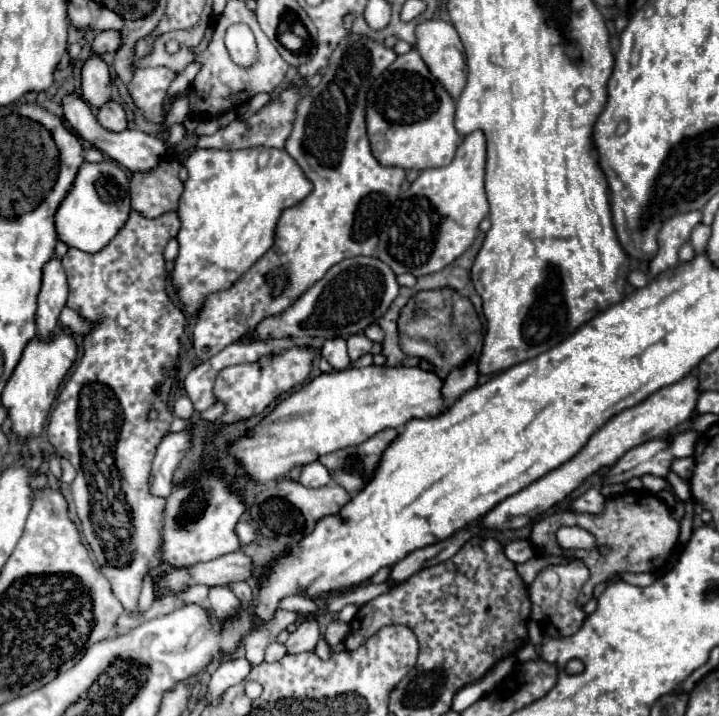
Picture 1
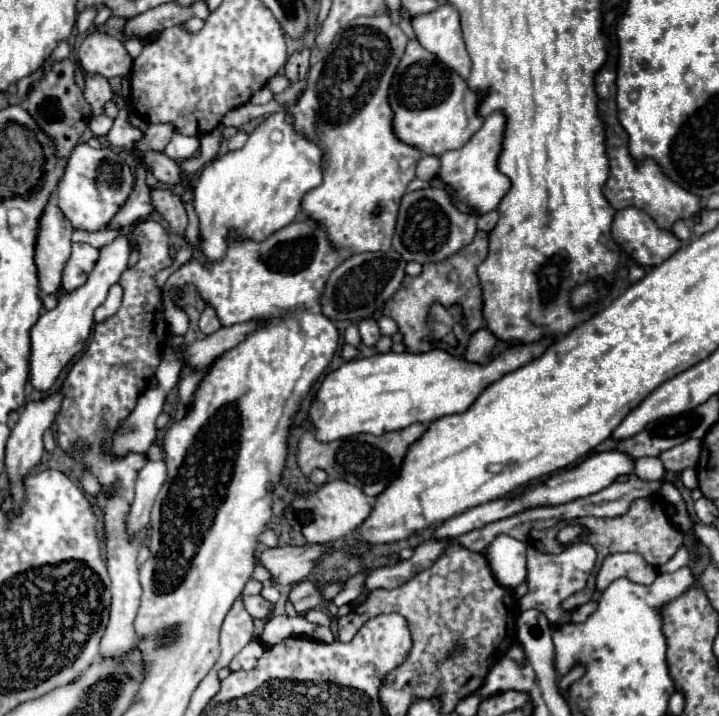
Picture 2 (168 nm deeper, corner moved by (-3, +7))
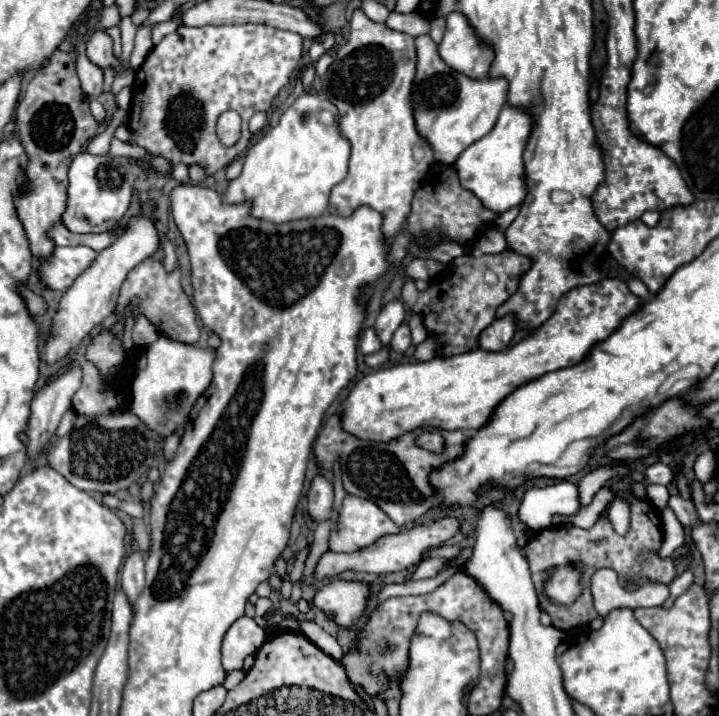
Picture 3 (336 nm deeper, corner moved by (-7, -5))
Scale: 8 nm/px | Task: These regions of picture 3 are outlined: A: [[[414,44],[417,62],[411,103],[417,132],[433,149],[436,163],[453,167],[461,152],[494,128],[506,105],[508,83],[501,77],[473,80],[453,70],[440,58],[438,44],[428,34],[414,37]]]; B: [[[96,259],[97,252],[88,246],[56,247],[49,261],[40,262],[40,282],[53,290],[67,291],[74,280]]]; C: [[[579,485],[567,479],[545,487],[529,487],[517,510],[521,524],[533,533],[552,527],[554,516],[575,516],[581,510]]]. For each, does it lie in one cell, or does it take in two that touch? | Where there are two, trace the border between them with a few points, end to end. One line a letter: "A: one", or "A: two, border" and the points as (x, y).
A: one
B: one
C: one

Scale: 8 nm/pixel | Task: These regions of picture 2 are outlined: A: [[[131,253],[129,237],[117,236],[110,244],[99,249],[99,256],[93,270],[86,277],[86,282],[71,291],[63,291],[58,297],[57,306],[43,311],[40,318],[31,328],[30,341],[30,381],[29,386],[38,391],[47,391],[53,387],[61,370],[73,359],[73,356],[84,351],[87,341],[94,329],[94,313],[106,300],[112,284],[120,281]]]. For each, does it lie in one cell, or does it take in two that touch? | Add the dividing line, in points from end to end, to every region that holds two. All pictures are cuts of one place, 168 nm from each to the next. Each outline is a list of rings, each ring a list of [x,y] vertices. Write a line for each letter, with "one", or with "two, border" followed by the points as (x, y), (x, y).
A: one

